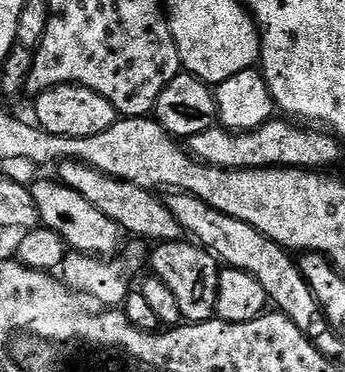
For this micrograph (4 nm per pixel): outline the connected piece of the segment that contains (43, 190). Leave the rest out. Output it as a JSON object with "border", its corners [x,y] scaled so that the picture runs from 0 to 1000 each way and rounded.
{"border":[[[171,484],[154,489],[104,489],[87,500],[99,538],[110,548],[119,599],[142,608],[186,648],[188,664],[206,667],[223,683],[270,688],[325,688],[351,669],[354,621],[330,591],[296,581],[272,548],[255,546],[241,527],[226,527],[200,500]]]}

